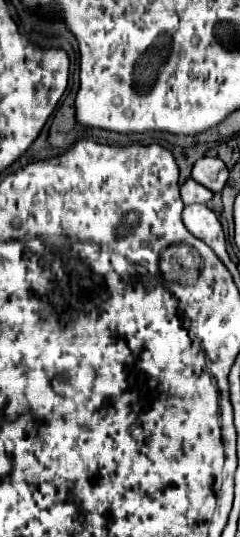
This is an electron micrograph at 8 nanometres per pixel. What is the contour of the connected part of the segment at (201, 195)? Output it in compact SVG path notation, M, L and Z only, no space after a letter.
M191 178L181 186L181 200L183 200L183 204L195 204L195 202L205 204L211 196L213 196L211 190L207 190L205 186L197 184L197 182L191 180Z

